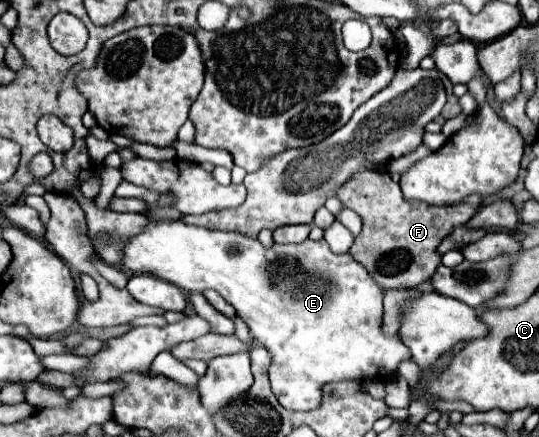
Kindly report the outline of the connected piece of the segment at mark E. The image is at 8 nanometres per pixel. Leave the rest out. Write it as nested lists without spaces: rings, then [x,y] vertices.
[[[149,219],[145,231],[125,245],[123,267],[135,273],[151,273],[189,293],[215,289],[235,307],[237,315],[247,323],[251,337],[271,353],[271,391],[277,401],[291,411],[311,411],[319,407],[321,387],[325,383],[337,379],[361,379],[363,375],[391,377],[397,371],[397,365],[411,357],[399,337],[385,337],[381,331],[383,289],[349,253],[333,253],[325,239],[305,239],[303,243],[273,243],[273,247],[261,247],[259,239],[241,233],[209,231],[167,219]]]

